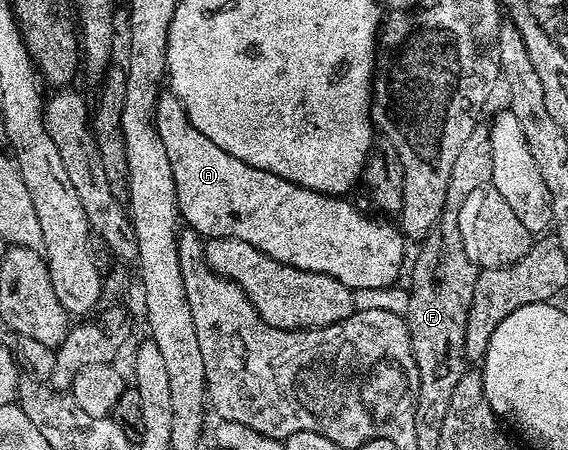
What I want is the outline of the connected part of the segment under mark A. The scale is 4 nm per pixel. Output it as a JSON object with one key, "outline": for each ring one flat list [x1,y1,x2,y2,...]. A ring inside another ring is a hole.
{"outline":[[161,95,156,104,156,125,162,142,166,145,166,155,174,170,174,186,178,190,178,206,181,221,201,238,229,236,242,238,250,246,258,246,262,254,270,254,278,262,298,266,298,270,310,270,318,274,330,274,338,278,350,289,390,288,397,283,400,267,404,264,404,244,406,237,395,223,379,224,368,216,363,216,348,198,327,196,309,188,286,182,278,174,258,170,234,154,226,154,219,146,214,146,206,134,202,134,188,120,182,102,174,95]]}

